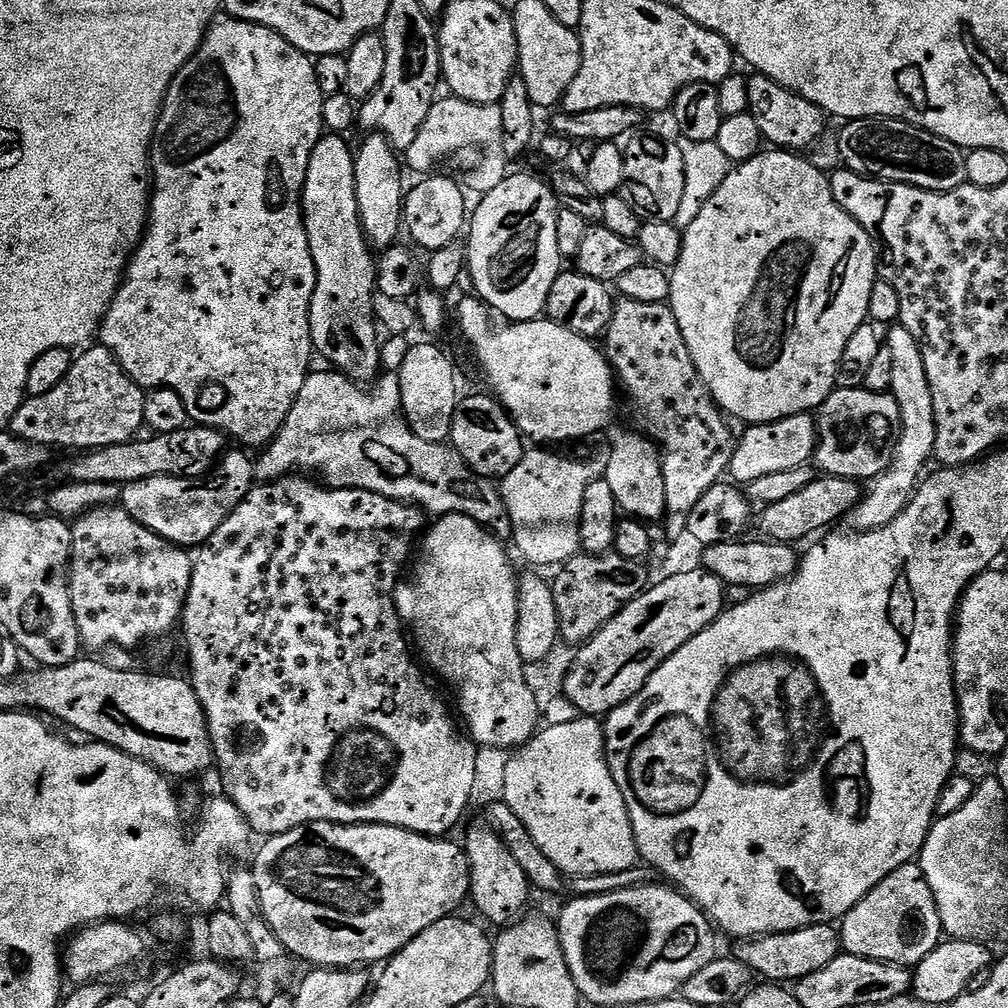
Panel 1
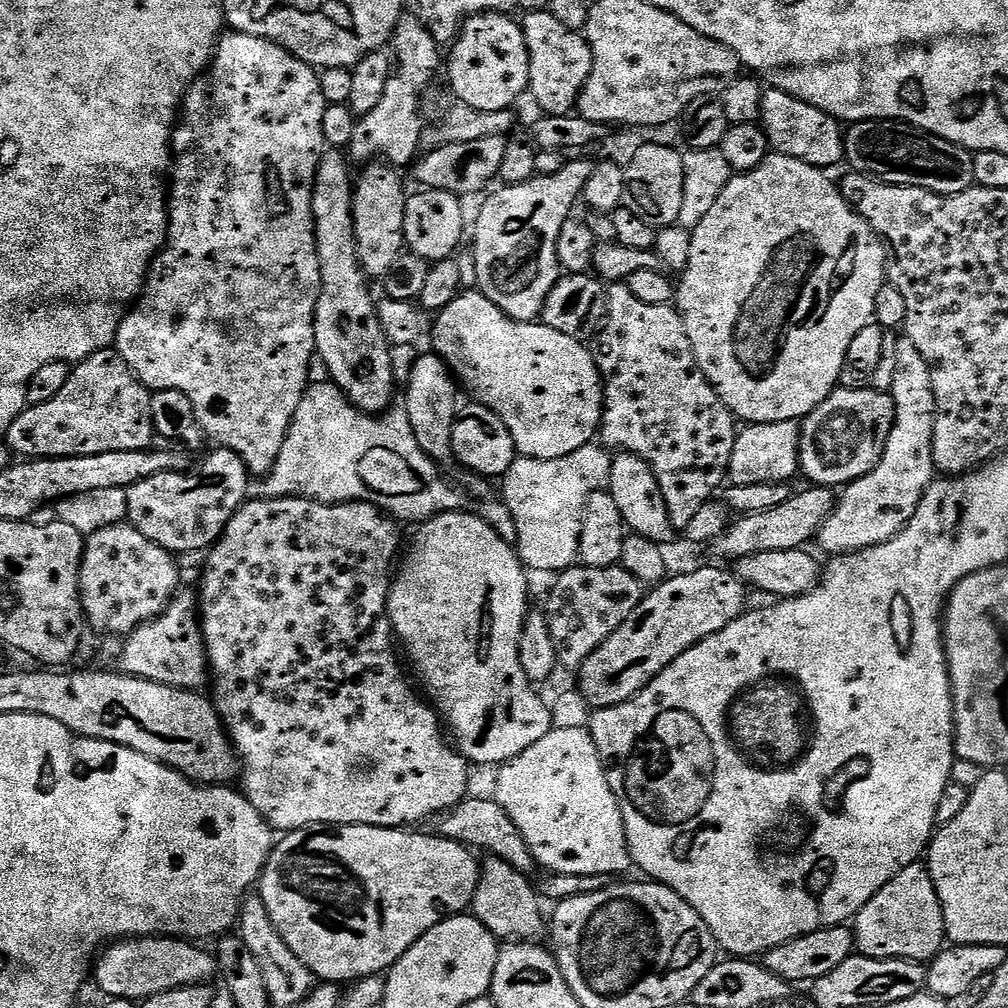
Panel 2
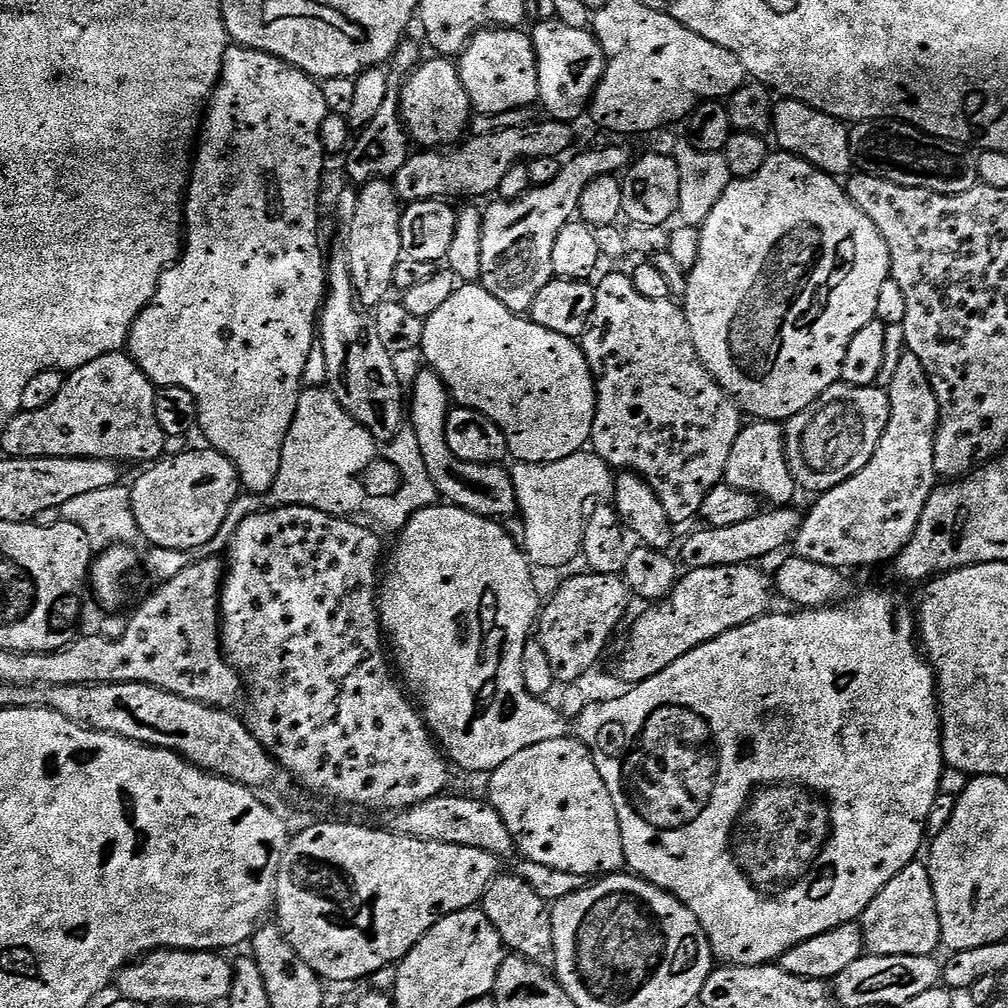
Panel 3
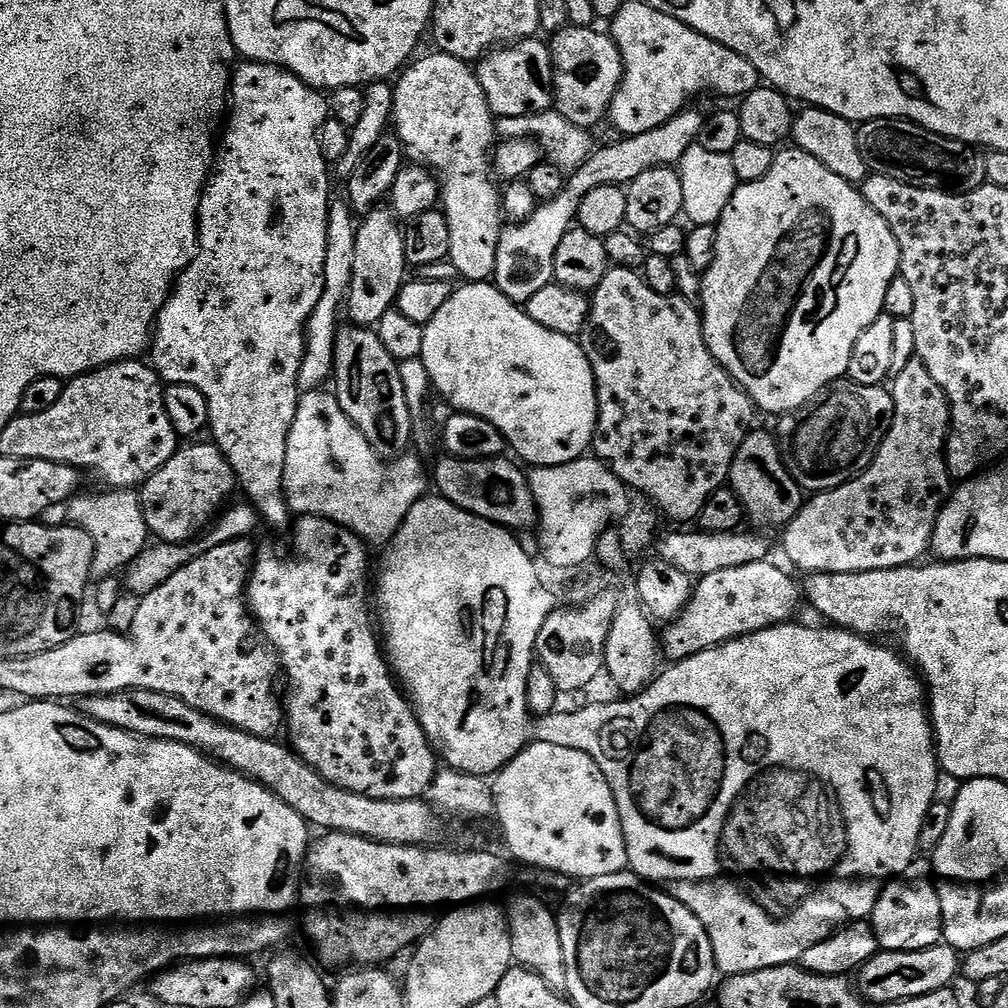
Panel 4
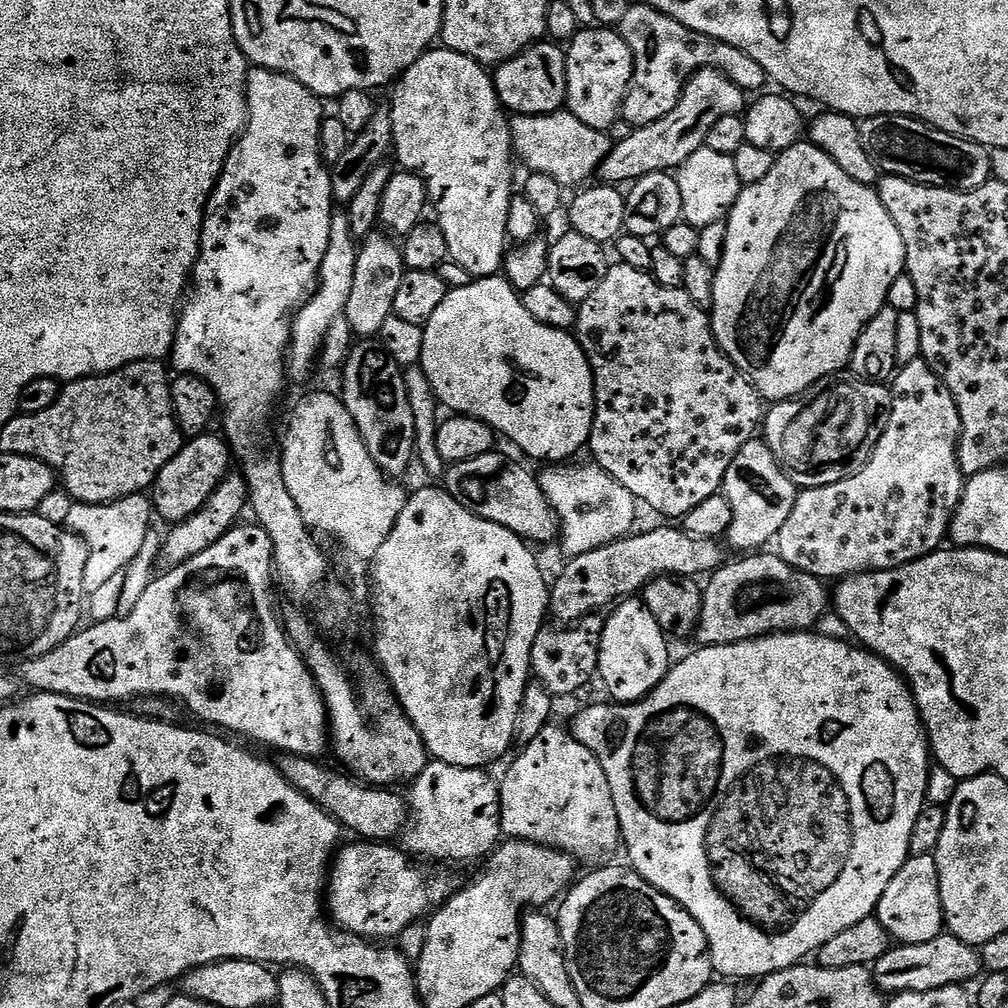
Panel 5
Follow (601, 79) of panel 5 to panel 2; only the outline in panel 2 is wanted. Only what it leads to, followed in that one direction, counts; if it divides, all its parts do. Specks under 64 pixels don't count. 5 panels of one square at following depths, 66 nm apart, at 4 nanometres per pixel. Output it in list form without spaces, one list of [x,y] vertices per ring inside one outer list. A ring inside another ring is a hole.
[[[530,12],[523,17],[522,27],[530,54],[530,96],[536,99],[541,113],[567,116],[575,109],[584,84],[592,70],[592,47],[581,33],[570,30],[547,12]]]

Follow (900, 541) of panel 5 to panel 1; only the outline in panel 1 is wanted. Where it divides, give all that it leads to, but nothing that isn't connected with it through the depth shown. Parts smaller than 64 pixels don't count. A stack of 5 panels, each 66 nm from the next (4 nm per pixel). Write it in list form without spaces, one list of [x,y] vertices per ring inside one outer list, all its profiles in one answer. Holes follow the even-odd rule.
[[[892,326],[886,332],[886,347],[893,363],[893,383],[890,395],[898,402],[900,411],[900,439],[892,465],[881,476],[867,485],[860,504],[846,518],[853,532],[873,532],[898,518],[912,501],[913,495],[925,475],[924,467],[933,459],[936,450],[936,419],[934,398],[930,398],[930,382],[926,378],[926,362],[922,362],[922,350],[914,342],[914,334],[903,326]],[[924,472],[924,473],[923,473]],[[921,475],[921,476],[920,476]]]

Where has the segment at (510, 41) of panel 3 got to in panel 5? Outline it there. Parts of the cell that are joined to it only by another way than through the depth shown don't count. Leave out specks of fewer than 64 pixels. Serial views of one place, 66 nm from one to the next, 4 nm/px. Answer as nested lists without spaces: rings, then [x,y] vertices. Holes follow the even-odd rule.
[[[541,42],[499,65],[494,72],[494,83],[503,108],[518,116],[548,116],[561,111],[568,98],[565,55],[559,43]]]

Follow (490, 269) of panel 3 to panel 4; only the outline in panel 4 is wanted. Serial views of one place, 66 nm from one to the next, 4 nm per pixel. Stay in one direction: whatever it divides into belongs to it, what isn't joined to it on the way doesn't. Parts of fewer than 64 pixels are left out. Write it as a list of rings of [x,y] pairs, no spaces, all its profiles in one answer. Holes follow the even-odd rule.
[[[692,111],[679,112],[670,122],[654,130],[646,130],[646,134],[626,136],[617,139],[617,144],[608,144],[605,148],[597,147],[588,157],[588,161],[567,177],[564,188],[556,197],[537,203],[536,209],[523,224],[505,227],[498,242],[495,291],[510,298],[515,304],[524,306],[530,298],[534,298],[534,294],[538,294],[538,290],[553,283],[554,254],[558,250],[558,242],[562,242],[568,229],[573,227],[582,198],[586,198],[590,190],[598,190],[598,186],[627,186],[646,170],[679,165],[682,154],[686,154],[686,150],[699,141],[706,119],[705,113]]]

